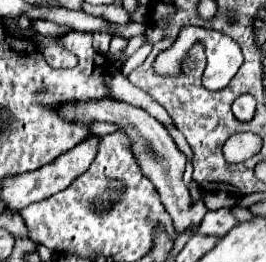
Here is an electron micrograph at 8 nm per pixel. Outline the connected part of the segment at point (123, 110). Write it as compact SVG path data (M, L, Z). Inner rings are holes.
M108 97L108 99L90 99L90 101L82 101L82 103L62 103L56 107L56 113L60 117L64 117L66 121L72 123L88 123L91 121L100 121L106 123L114 123L120 127L120 131L124 131L130 139L130 151L138 163L138 167L142 169L142 175L146 175L152 185L156 187L166 211L170 213L174 227L178 233L182 233L186 227L194 225L198 227L198 223L202 221L202 215L208 211L204 201L192 201L188 187L183 182L184 165L186 165L186 157L180 153L180 149L176 147L174 139L170 137L170 133L166 131L166 127L156 121L152 115L148 115L144 109L132 107L128 103L116 101Z

